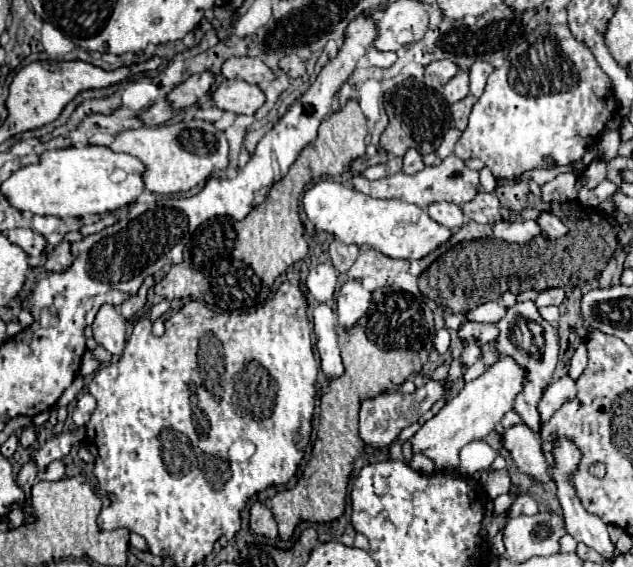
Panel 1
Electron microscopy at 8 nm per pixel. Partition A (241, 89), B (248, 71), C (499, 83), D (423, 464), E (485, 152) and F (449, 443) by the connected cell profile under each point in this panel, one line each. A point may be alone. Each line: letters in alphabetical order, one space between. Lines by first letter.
A
B
C E
D
F

